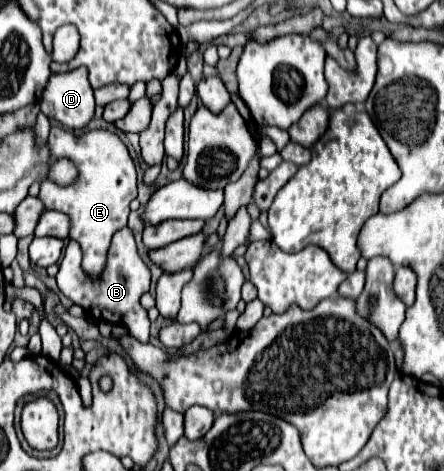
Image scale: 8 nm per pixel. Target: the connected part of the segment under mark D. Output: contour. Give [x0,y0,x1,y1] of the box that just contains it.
[40,67,96,129]

